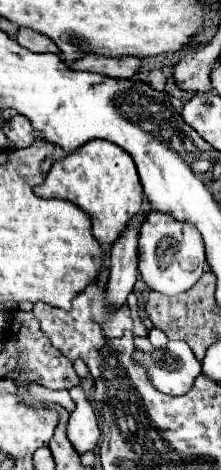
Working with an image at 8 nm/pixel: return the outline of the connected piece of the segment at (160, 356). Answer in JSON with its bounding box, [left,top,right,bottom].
[134,340,202,396]

